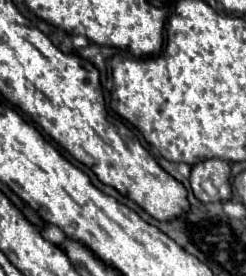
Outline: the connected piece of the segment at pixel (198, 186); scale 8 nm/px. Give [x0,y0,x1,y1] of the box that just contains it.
[190,159,230,203]

